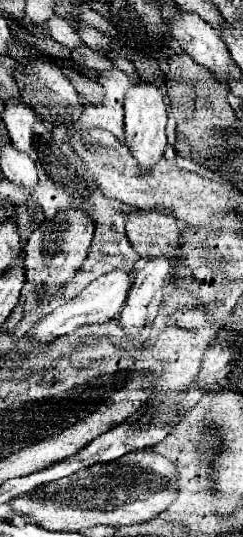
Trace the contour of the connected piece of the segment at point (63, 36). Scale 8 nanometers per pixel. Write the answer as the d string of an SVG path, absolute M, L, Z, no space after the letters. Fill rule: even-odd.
M53 16L53 20L49 20L49 24L47 24L47 28L49 28L49 34L53 36L53 40L57 40L59 44L63 44L63 46L67 46L69 50L77 50L83 42L81 42L81 38L79 38L79 34L77 34L77 30L73 30L63 18L59 18L59 16Z

